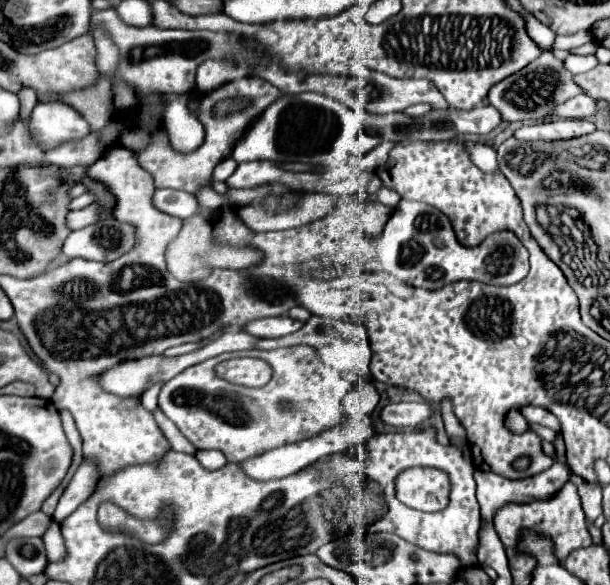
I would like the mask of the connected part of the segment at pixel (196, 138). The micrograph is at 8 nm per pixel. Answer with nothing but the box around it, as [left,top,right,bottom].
[163,94,205,152]

